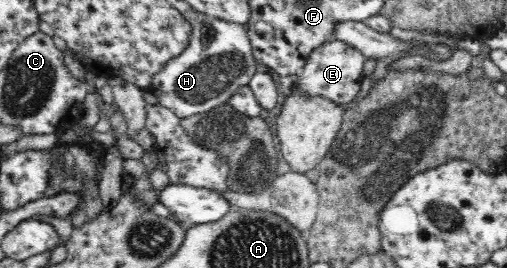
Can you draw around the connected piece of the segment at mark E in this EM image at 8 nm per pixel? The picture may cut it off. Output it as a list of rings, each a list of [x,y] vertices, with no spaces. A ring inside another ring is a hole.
[[[331,40],[316,47],[308,57],[306,64],[297,73],[296,85],[307,97],[318,95],[335,103],[349,103],[357,97],[363,75],[365,56],[353,46],[339,40]]]

